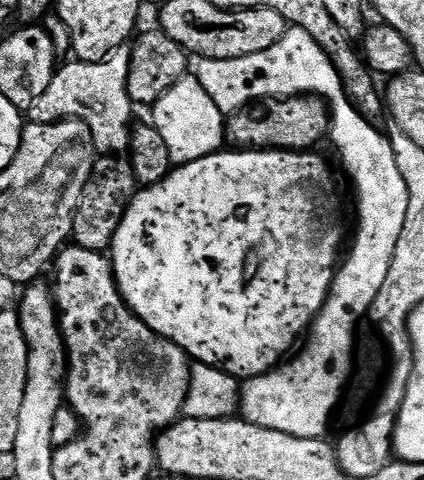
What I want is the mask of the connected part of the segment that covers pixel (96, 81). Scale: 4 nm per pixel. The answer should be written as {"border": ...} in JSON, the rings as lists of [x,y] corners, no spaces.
{"border":[[[125,44],[114,48],[114,52],[97,62],[65,61],[50,80],[46,92],[42,92],[42,96],[38,96],[38,100],[34,100],[32,107],[26,111],[27,121],[61,122],[64,118],[79,118],[90,128],[101,155],[123,155],[129,149],[134,125],[134,104],[128,95],[128,65],[131,59],[132,47]]]}

